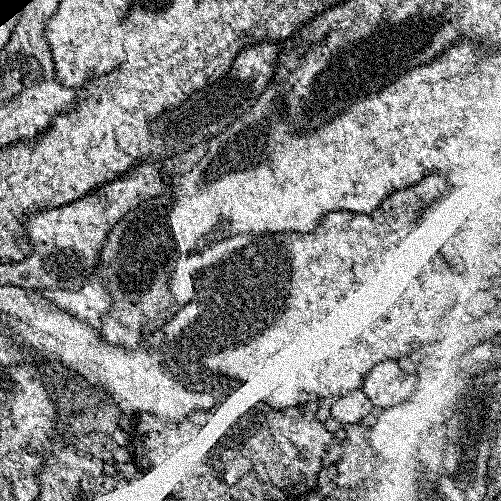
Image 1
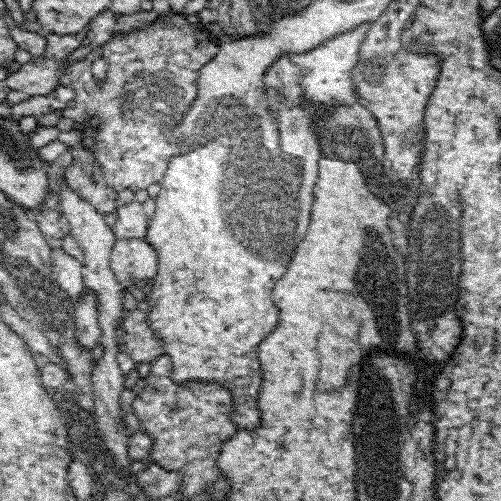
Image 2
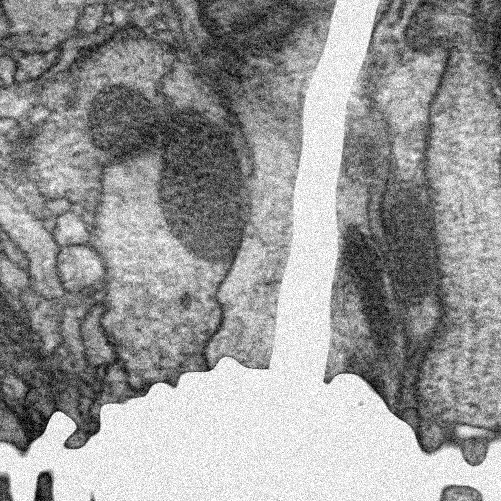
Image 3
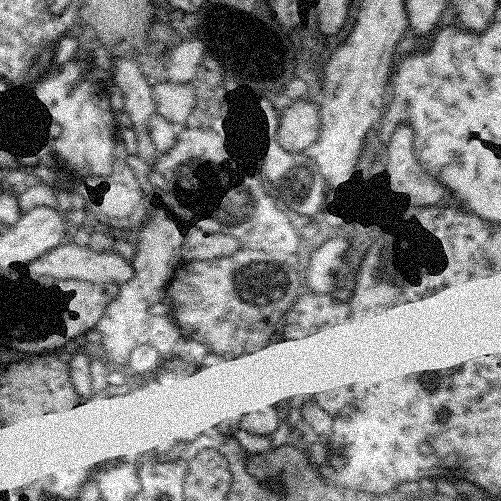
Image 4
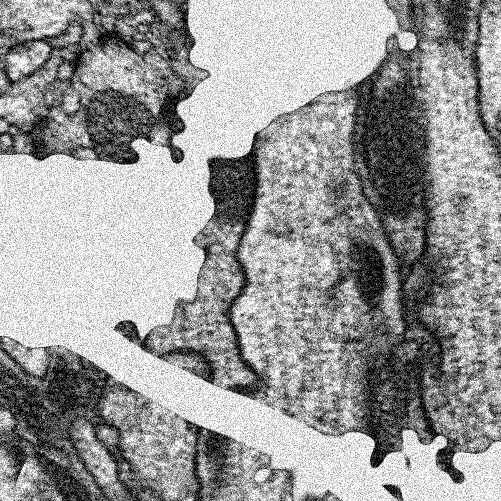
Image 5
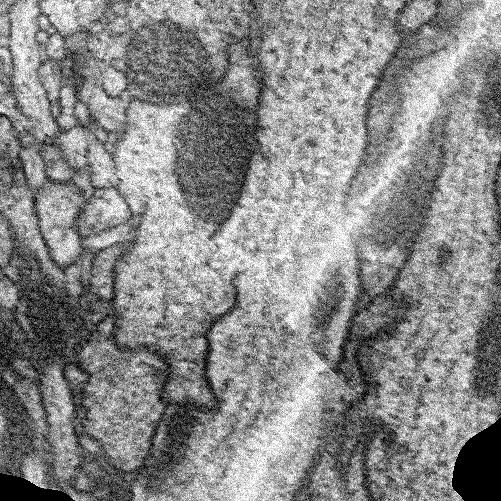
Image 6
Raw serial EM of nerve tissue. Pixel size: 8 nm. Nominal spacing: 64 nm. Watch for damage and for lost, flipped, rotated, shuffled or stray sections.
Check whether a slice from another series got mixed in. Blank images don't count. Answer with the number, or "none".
4

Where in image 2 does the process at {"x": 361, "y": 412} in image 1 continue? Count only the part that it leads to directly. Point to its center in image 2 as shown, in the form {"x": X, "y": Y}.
{"x": 132, "y": 222}

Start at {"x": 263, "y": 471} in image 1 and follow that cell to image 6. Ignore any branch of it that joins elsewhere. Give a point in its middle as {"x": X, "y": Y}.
{"x": 177, "y": 41}

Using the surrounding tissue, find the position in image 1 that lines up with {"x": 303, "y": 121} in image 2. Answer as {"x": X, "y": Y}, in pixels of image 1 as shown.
{"x": 149, "y": 296}

